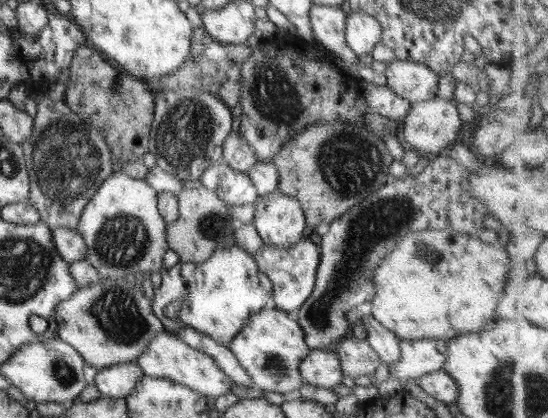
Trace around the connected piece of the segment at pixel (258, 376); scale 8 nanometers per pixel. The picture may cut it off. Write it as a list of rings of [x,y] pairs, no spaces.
[[[270,305],[259,313],[254,313],[227,346],[252,380],[256,390],[274,391],[290,397],[302,387],[300,364],[309,355],[310,349],[304,343],[304,331],[284,310]]]

